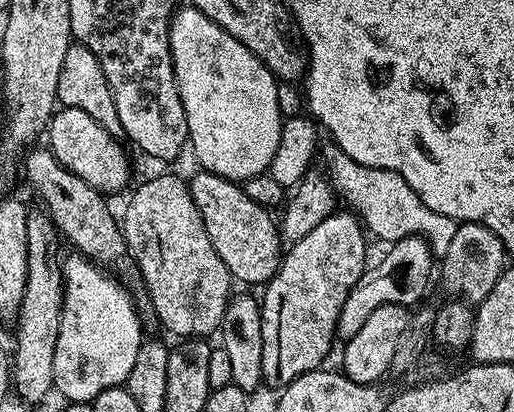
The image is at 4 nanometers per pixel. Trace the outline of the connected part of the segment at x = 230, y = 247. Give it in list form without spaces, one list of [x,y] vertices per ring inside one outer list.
[[[196,170],[196,175],[189,179],[193,205],[205,221],[205,233],[217,249],[217,257],[225,261],[232,280],[239,283],[259,283],[266,285],[279,271],[281,258],[281,232],[276,220],[271,220],[272,212],[252,201],[242,186],[234,179],[226,179],[212,171]]]

